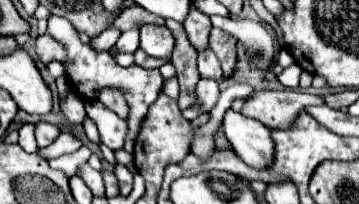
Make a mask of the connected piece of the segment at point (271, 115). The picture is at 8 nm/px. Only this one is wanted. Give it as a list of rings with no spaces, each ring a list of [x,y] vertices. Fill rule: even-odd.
[[[256,91],[242,107],[242,115],[258,119],[268,129],[290,129],[304,105],[325,105],[320,95],[302,91]]]

